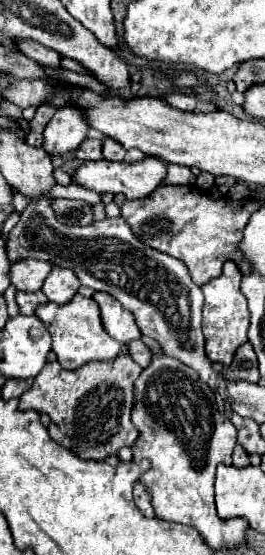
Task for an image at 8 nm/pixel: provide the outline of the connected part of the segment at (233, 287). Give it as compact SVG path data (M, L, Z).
M225 262L223 264L223 272L221 276L209 280L209 284L201 286L203 296L205 296L205 304L203 304L203 334L205 334L205 352L213 362L221 362L221 364L229 364L233 360L233 354L237 352L237 348L241 344L247 342L247 330L249 330L249 310L247 310L247 298L241 292L239 284L241 284L243 274L239 272L235 262Z

